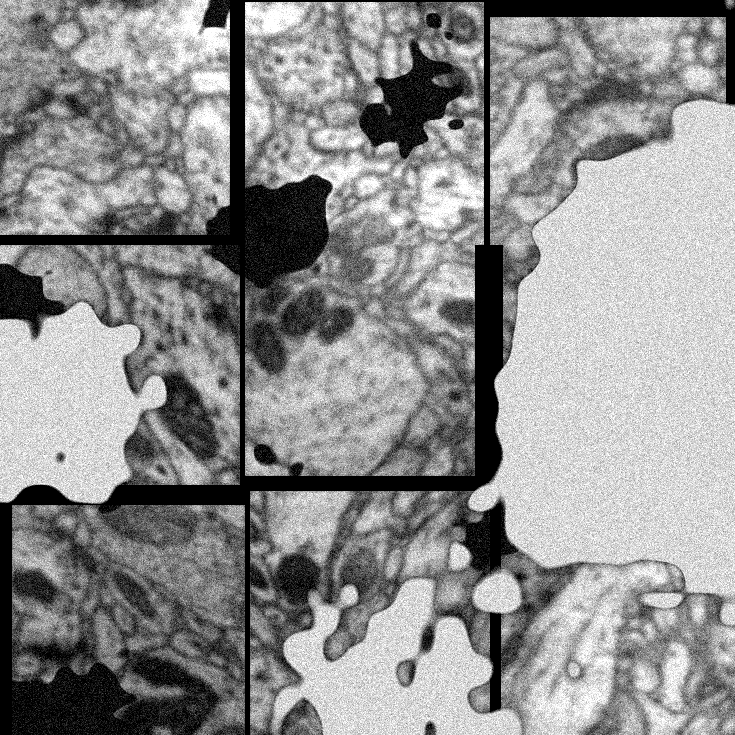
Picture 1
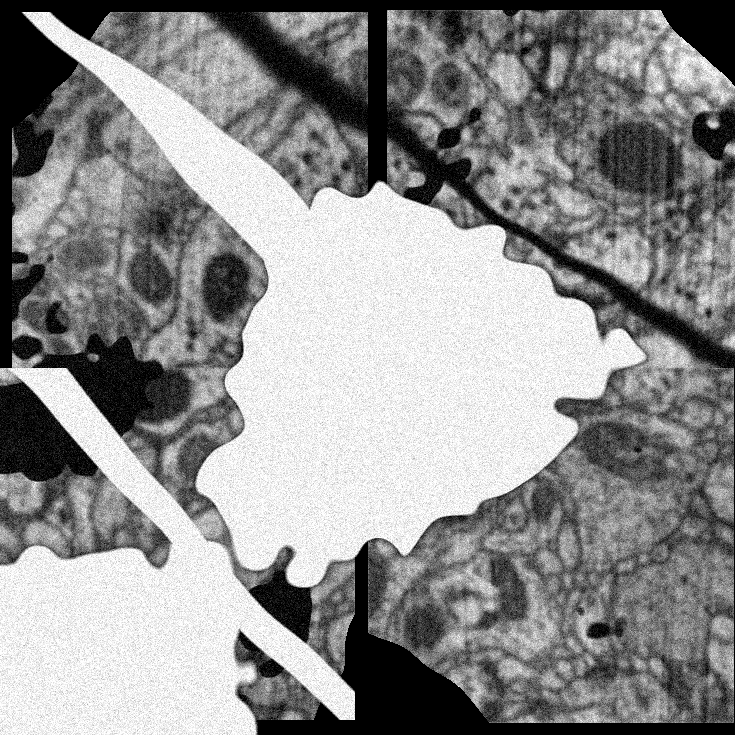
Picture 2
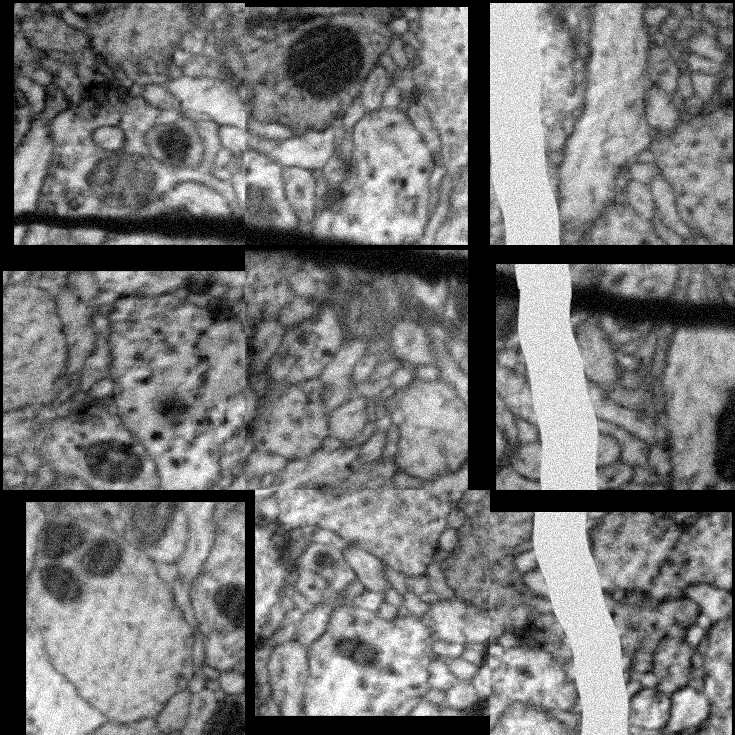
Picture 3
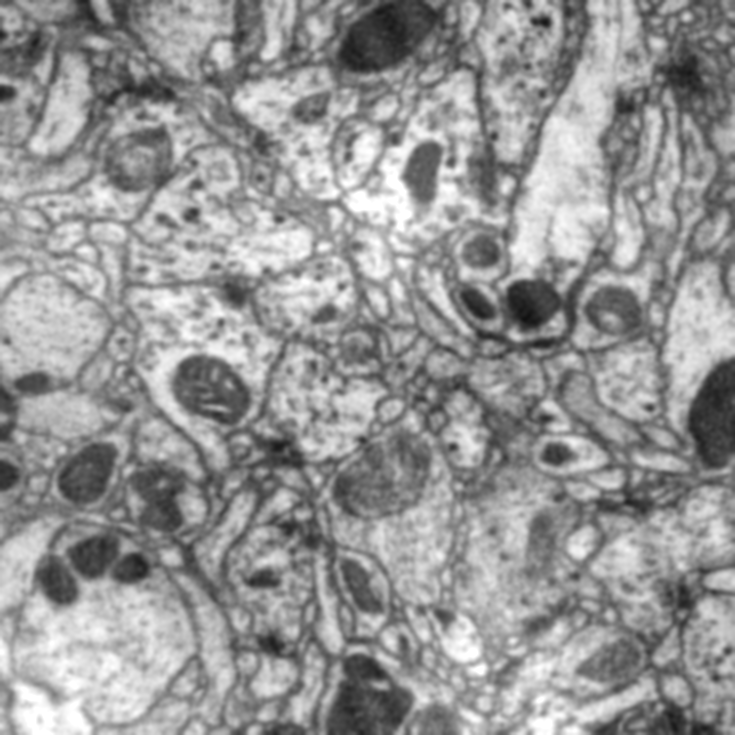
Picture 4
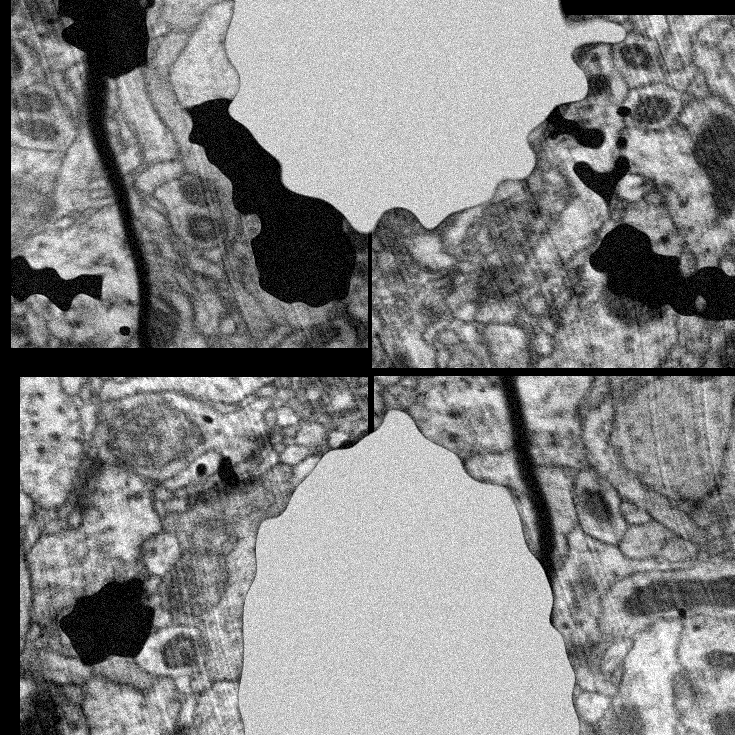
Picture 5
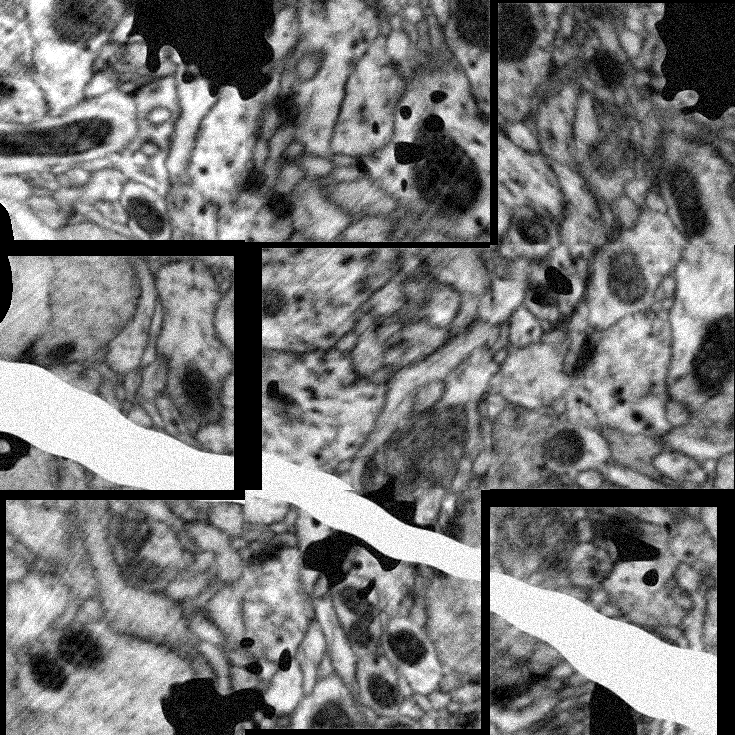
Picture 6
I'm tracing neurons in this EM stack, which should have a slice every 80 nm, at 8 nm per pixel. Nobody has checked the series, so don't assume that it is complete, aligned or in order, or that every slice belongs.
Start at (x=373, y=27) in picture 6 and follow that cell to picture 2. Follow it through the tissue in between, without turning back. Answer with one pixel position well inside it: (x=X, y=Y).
(x=528, y=164)

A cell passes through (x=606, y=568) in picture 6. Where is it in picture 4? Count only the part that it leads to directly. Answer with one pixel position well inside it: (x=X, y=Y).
(x=583, y=544)

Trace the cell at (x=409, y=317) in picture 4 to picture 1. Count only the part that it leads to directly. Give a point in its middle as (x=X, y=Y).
(x=390, y=57)

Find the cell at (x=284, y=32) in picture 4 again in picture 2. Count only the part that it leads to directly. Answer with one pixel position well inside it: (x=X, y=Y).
(x=623, y=59)

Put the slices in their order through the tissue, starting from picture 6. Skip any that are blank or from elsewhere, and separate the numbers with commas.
6, 5, 4, 1, 2, 3

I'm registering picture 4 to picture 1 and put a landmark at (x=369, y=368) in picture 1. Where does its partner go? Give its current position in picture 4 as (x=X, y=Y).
(x=155, y=618)

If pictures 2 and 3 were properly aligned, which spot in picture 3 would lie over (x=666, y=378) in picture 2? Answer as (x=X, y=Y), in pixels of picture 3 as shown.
(x=300, y=413)

